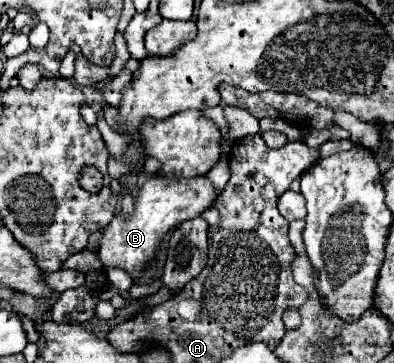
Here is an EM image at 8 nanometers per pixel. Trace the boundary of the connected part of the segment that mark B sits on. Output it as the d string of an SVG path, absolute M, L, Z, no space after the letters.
M152 176L138 194L134 204L134 214L124 216L116 214L112 222L102 230L102 240L98 248L98 258L102 260L104 268L118 266L126 270L130 276L138 276L144 264L154 258L164 234L170 228L180 226L184 220L196 218L198 214L212 208L218 200L216 186L206 176L192 176L192 178L166 178L166 176Z

